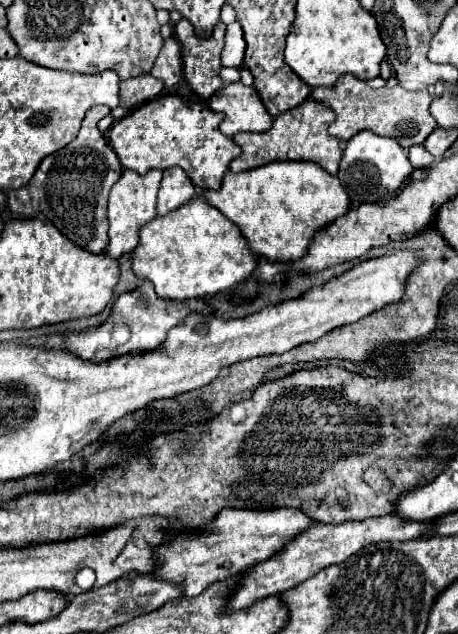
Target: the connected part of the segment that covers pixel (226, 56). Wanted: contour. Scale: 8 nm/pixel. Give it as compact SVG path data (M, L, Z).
M230 23L226 29L226 45L221 53L224 67L240 67L244 61L244 35L240 23Z

